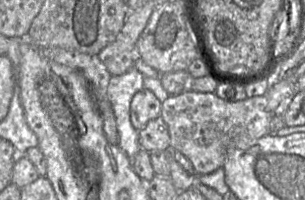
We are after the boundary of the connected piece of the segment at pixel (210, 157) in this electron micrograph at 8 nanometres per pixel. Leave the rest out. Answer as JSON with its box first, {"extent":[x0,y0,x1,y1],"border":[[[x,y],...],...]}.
{"extent":[161,92,272,175],"border":[[[184,92],[170,96],[162,102],[161,115],[168,127],[170,146],[182,153],[192,164],[198,175],[205,175],[223,167],[227,155],[235,149],[246,149],[255,142],[271,134],[272,113],[269,111],[268,100],[265,96],[247,97],[238,102],[228,102],[219,98],[215,93]]]}

